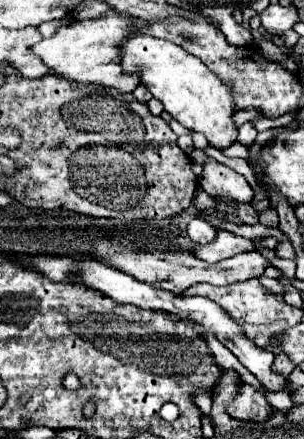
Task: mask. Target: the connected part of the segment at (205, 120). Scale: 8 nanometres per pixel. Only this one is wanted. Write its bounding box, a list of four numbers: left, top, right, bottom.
[119,33,237,149]

